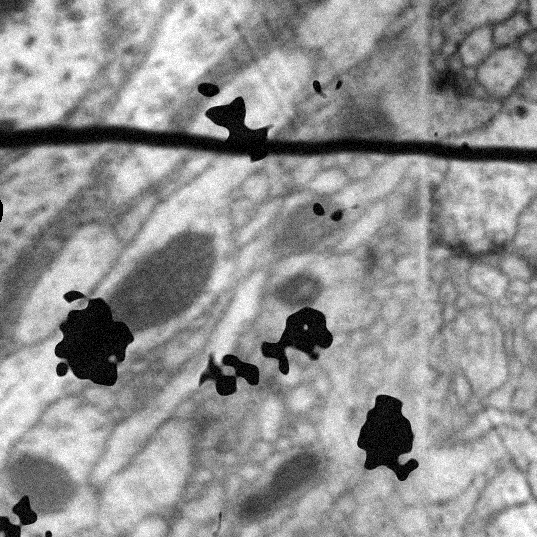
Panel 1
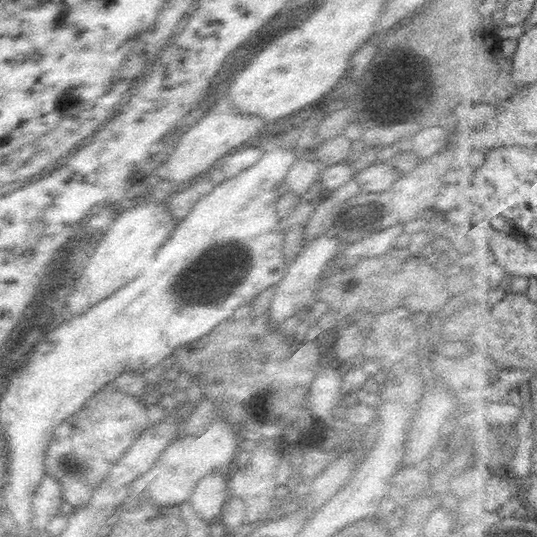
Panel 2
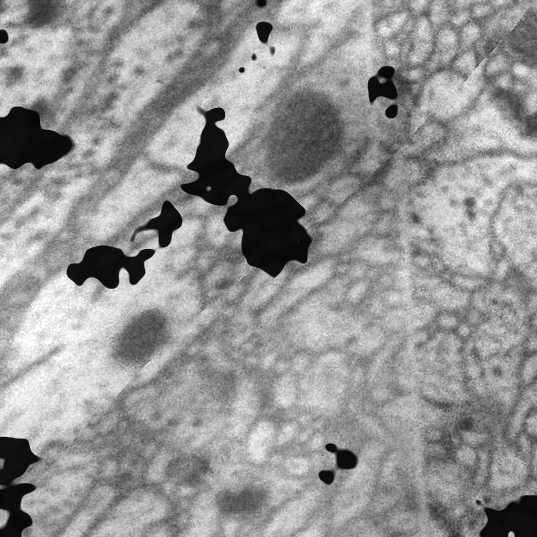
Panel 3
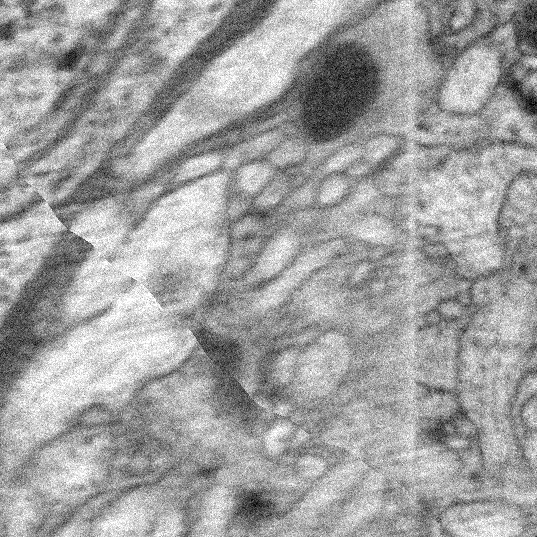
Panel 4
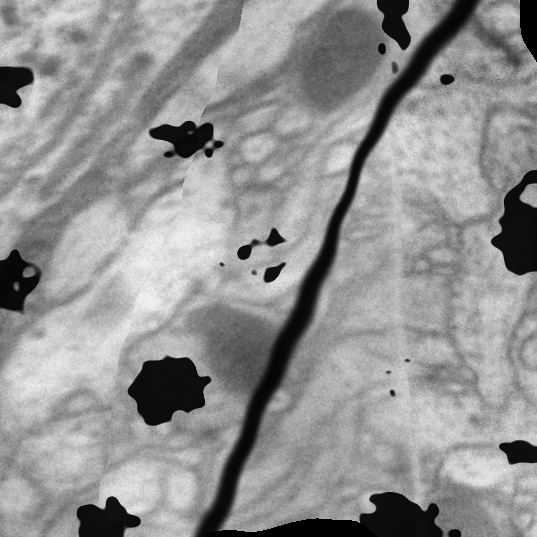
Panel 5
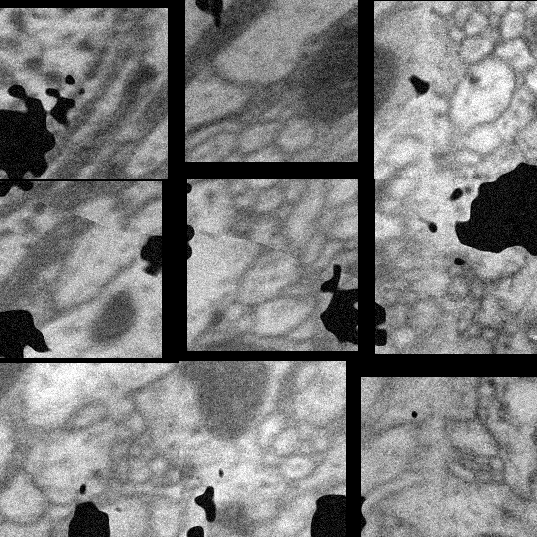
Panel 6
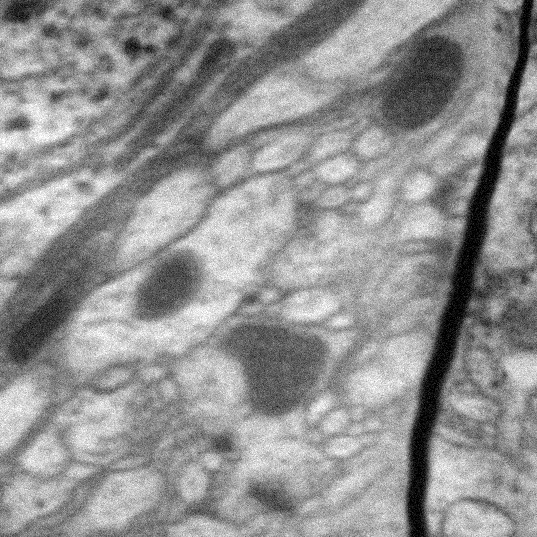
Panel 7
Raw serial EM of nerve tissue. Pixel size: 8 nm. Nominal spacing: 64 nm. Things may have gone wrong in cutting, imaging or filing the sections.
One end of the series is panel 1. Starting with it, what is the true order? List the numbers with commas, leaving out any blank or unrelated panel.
1, 2, 3, 4, 5, 6, 7

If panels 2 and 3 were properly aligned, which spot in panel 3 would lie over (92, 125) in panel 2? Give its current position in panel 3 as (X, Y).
(5, 199)

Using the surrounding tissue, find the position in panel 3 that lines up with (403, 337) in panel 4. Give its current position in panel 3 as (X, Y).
(404, 351)

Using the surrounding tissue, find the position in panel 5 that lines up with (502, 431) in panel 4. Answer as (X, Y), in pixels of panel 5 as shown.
(501, 373)

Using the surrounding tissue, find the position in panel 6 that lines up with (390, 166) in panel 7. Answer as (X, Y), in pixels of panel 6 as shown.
(316, 156)

